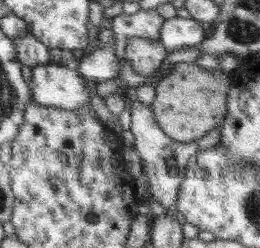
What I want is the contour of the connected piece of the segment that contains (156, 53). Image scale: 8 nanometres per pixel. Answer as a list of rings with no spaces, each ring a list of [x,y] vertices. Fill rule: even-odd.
[[[133,37],[127,40],[125,55],[131,69],[146,79],[160,69],[167,52],[159,40]]]

